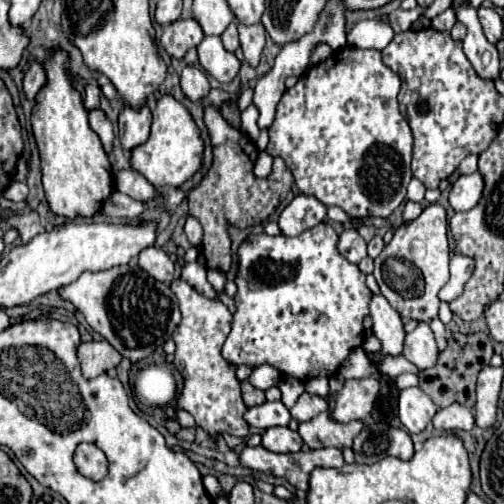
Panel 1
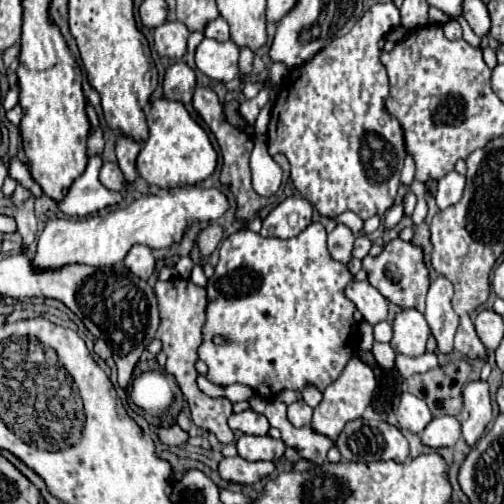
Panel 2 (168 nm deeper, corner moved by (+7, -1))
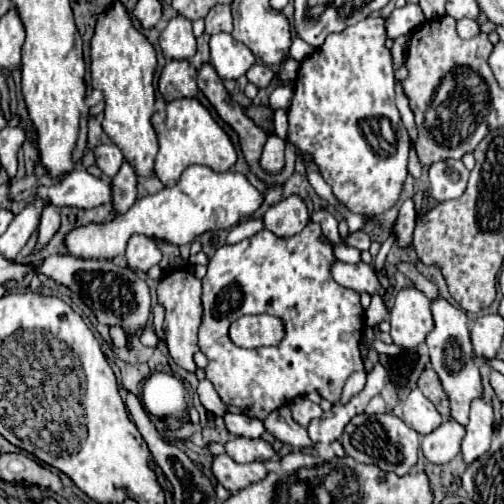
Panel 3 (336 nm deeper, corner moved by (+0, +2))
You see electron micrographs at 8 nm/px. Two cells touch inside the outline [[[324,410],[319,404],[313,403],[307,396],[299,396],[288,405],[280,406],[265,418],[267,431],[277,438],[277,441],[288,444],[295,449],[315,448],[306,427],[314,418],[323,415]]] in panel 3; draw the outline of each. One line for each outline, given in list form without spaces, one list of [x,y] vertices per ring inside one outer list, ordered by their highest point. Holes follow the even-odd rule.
[[[306,395],[295,398],[295,400],[292,400],[288,406],[291,409],[293,420],[304,427],[308,427],[311,420],[319,418],[324,412],[319,404],[314,404]]]
[[[288,405],[280,406],[280,408],[268,413],[264,426],[277,438],[277,441],[288,444],[297,450],[316,447],[306,427],[300,426],[293,420]]]

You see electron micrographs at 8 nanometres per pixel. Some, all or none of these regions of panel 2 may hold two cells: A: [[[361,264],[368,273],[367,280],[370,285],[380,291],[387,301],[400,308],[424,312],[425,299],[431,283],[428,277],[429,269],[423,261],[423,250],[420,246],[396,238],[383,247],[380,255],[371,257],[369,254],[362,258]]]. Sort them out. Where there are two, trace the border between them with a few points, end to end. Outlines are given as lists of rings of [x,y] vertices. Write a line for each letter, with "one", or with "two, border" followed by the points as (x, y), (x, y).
A: one

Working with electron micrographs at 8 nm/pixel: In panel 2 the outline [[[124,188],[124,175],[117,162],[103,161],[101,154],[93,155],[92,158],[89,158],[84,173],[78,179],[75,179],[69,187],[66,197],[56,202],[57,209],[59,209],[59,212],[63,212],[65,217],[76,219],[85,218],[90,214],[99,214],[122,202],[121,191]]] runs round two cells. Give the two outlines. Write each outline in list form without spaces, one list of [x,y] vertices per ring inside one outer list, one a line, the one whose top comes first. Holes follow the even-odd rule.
[[[101,154],[89,158],[84,173],[75,179],[66,197],[56,202],[57,209],[63,212],[65,217],[85,218],[90,214],[99,214],[112,209],[113,206],[122,202],[121,192],[107,189],[100,183],[99,172],[102,164]]]
[[[103,161],[99,172],[100,183],[107,189],[121,192],[124,188],[124,175],[117,162]]]

